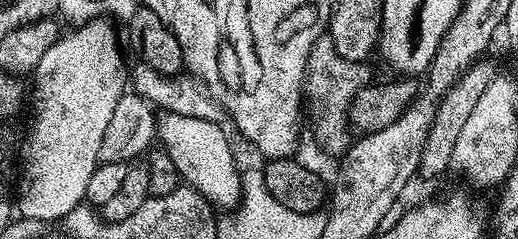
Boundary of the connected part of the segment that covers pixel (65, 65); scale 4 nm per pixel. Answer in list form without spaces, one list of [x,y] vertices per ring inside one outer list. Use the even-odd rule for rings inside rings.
[[[92,18],[88,24],[79,25],[42,54],[42,62],[36,64],[36,121],[32,124],[32,133],[28,136],[28,145],[23,145],[24,177],[18,180],[18,212],[24,220],[43,220],[45,222],[63,221],[75,207],[85,203],[86,185],[90,174],[94,174],[100,158],[102,134],[110,126],[110,117],[114,115],[114,106],[126,94],[126,68],[124,56],[120,53],[120,44],[116,41],[116,32],[111,19]]]

